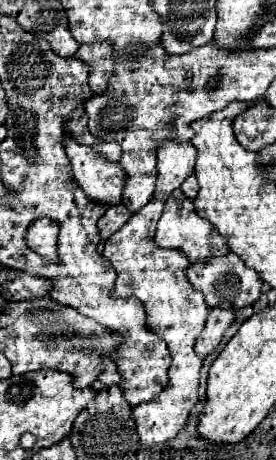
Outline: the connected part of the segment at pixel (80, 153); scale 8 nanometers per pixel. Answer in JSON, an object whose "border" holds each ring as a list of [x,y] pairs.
{"border":[[[64,134],[64,150],[72,160],[72,172],[78,186],[96,204],[114,206],[122,202],[122,190],[126,184],[124,170],[118,162],[106,160],[94,150],[94,146],[80,144],[72,134]]]}

